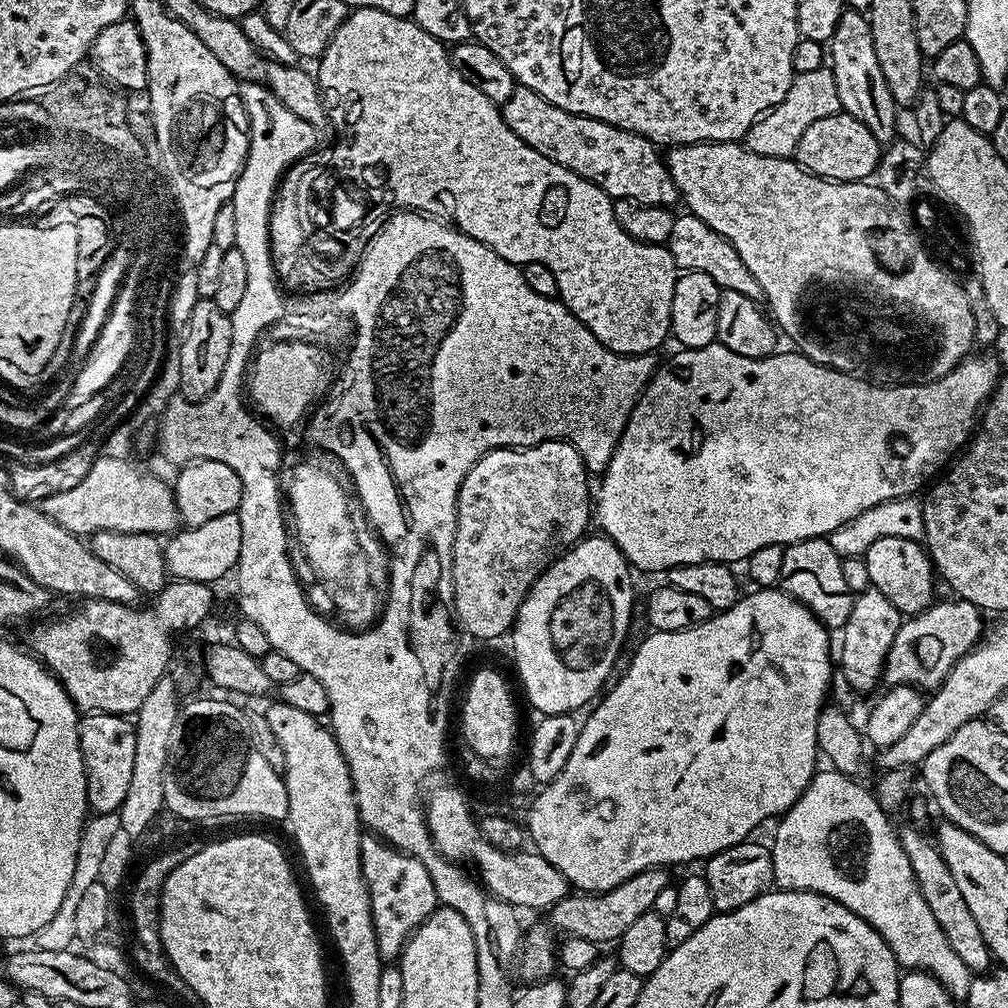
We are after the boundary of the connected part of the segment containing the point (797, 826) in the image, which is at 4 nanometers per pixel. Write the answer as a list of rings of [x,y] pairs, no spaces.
[[[820,770],[813,775],[798,802],[794,802],[794,806],[790,806],[790,810],[779,817],[775,825],[776,833],[770,839],[775,887],[789,892],[817,892],[846,906],[846,910],[858,914],[858,918],[882,934],[901,969],[930,973],[938,978],[953,1000],[963,1002],[974,974],[962,966],[962,958],[958,958],[950,942],[946,942],[946,934],[942,934],[938,918],[934,918],[926,898],[922,896],[922,890],[918,888],[914,870],[910,868],[910,858],[906,858],[906,850],[902,850],[900,845],[897,829],[892,829],[888,821],[891,820],[889,813],[880,807],[869,789],[867,792],[859,784],[859,779],[843,776],[835,770],[827,771]]]

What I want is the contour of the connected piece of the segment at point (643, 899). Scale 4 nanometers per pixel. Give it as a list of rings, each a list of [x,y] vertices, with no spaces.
[[[651,868],[642,874],[634,874],[634,878],[630,878],[626,882],[622,882],[618,886],[614,886],[614,890],[602,892],[599,894],[569,894],[564,899],[558,901],[551,909],[552,924],[558,931],[564,932],[569,937],[578,939],[588,939],[597,946],[604,946],[611,942],[619,941],[622,934],[626,934],[626,926],[631,926],[637,918],[642,918],[642,914],[652,911],[654,906],[654,898],[658,898],[658,894],[662,894],[662,890],[669,887],[669,873],[663,868]]]

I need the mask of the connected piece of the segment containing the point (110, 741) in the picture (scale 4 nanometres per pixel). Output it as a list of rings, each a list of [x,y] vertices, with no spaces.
[[[105,712],[81,715],[78,723],[89,809],[96,814],[119,812],[133,777],[136,725],[129,717]]]

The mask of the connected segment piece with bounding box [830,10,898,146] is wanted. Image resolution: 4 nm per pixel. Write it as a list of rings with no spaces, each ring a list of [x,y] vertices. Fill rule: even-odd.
[[[845,10],[838,18],[838,26],[834,26],[830,41],[830,67],[834,74],[834,86],[838,86],[841,109],[866,125],[881,146],[887,146],[897,139],[898,106],[878,66],[878,54],[874,54],[874,38],[870,34],[870,22],[865,13]]]

